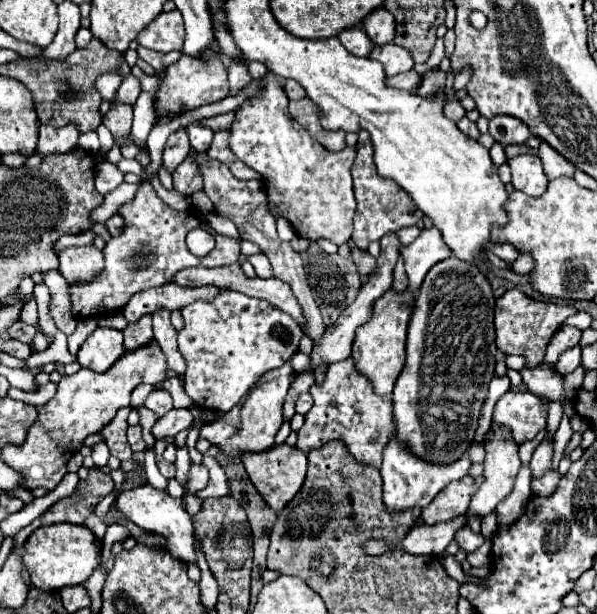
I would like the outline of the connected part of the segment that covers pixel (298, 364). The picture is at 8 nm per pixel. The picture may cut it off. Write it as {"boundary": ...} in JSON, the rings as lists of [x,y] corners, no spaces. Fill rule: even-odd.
{"boundary":[[[297,351],[297,353],[291,357],[291,363],[293,363],[293,369],[295,369],[297,373],[301,373],[301,371],[307,371],[307,367],[311,365],[311,357],[305,355],[305,353],[301,353],[301,351]]]}

